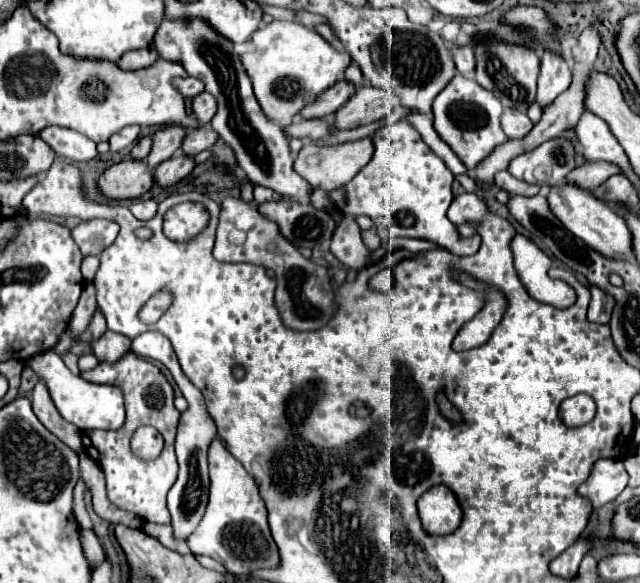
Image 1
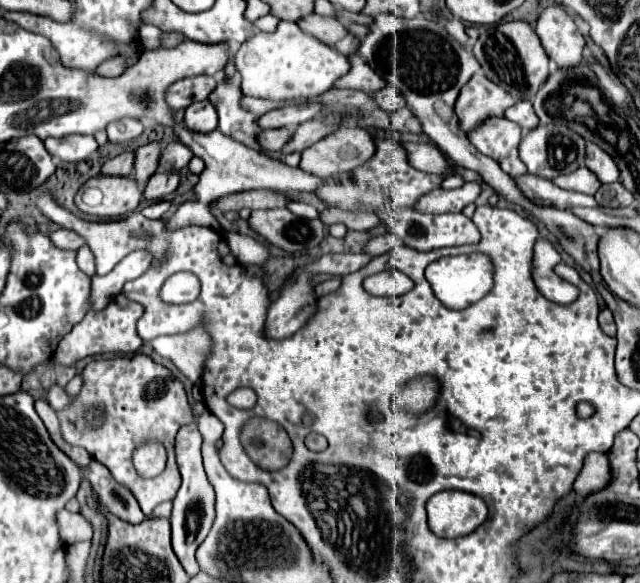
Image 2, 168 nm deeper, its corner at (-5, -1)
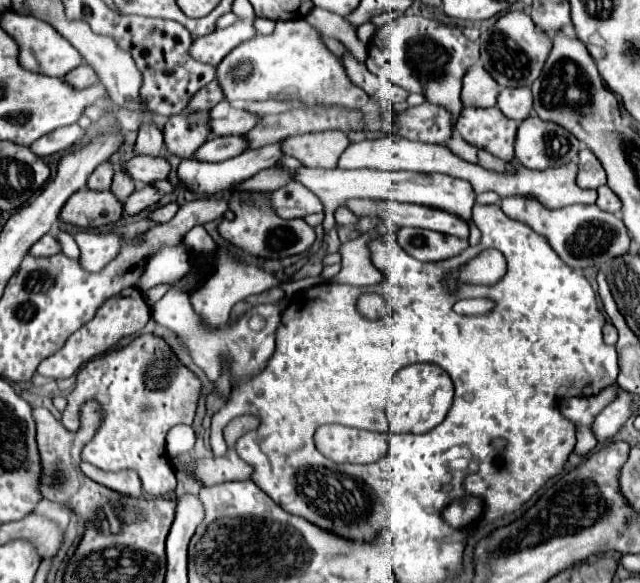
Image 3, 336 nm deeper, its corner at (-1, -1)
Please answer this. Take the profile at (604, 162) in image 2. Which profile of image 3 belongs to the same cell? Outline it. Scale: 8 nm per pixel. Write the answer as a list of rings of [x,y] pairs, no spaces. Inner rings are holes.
[[[581,149],[577,185],[587,187],[587,189],[597,189],[605,183],[607,183],[607,173],[603,173],[603,165],[599,163],[599,159],[589,149]]]

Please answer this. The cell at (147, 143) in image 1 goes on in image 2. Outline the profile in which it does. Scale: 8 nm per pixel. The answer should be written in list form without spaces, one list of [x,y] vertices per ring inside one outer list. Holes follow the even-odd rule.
[[[125,151],[125,153],[121,153],[121,155],[113,157],[113,159],[107,159],[107,161],[103,163],[103,167],[101,167],[101,175],[127,177],[127,175],[131,175],[133,159],[135,159],[135,155],[133,155],[131,151]]]

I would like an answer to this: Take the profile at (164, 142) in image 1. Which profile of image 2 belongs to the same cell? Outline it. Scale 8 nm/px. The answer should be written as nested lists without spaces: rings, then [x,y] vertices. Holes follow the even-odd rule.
[[[149,143],[135,151],[135,163],[133,163],[133,179],[143,189],[147,185],[147,179],[157,171],[157,161],[163,145],[161,143]]]

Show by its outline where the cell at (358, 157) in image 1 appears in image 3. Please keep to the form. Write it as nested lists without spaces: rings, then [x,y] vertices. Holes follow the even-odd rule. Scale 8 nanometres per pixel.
[[[323,131],[287,137],[281,141],[283,153],[301,161],[305,167],[337,167],[341,153],[351,145],[347,133],[343,131]]]

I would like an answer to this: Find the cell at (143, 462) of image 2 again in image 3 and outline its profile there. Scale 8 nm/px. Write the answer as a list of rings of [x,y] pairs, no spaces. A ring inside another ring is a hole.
[[[81,463],[81,469],[95,483],[107,485],[107,489],[115,489],[117,493],[123,493],[127,497],[141,497],[143,495],[139,475],[133,469],[119,471],[119,473],[105,473],[105,471],[93,467],[91,463]]]

